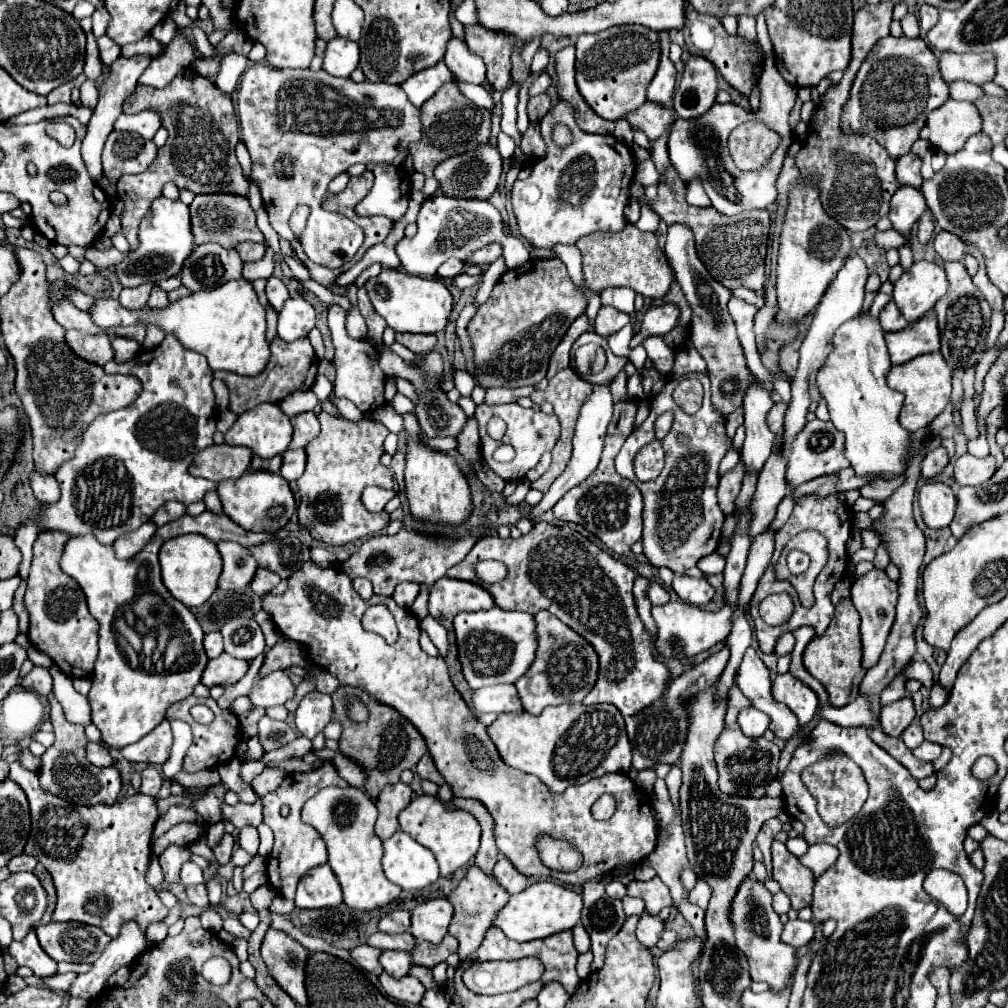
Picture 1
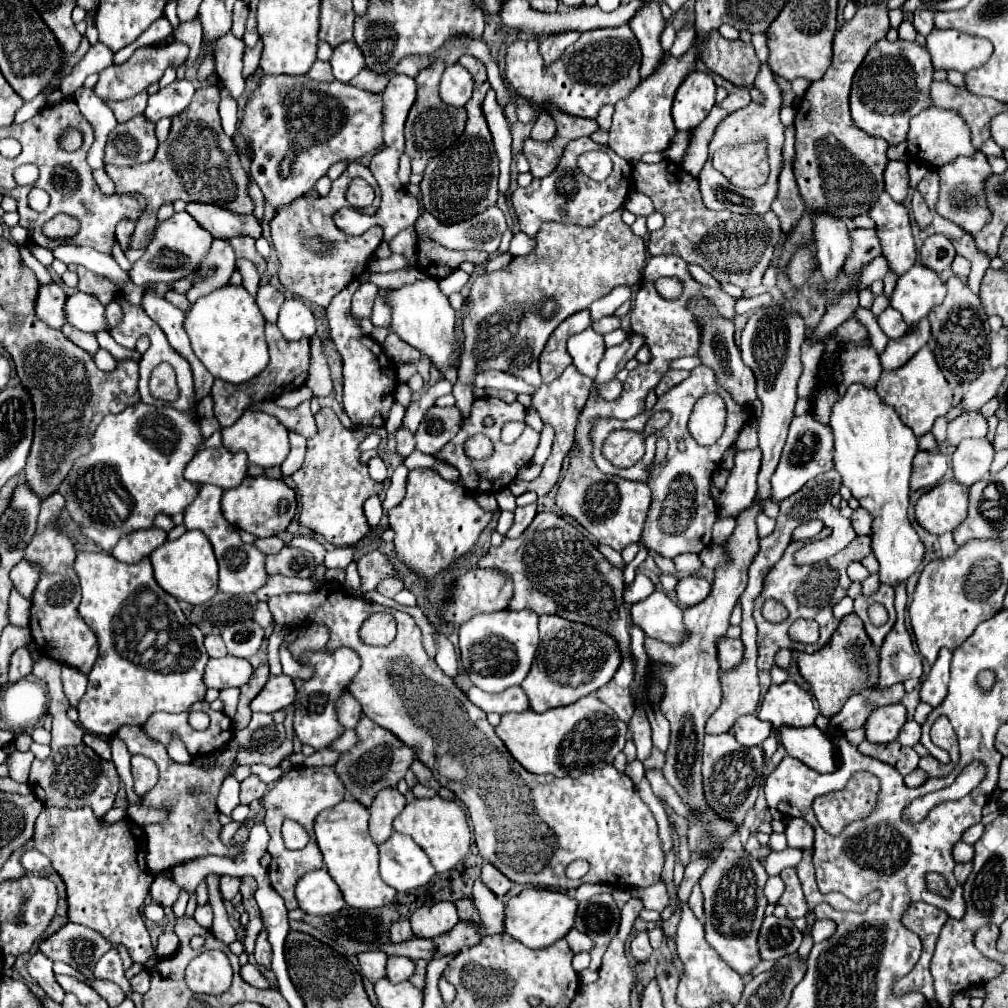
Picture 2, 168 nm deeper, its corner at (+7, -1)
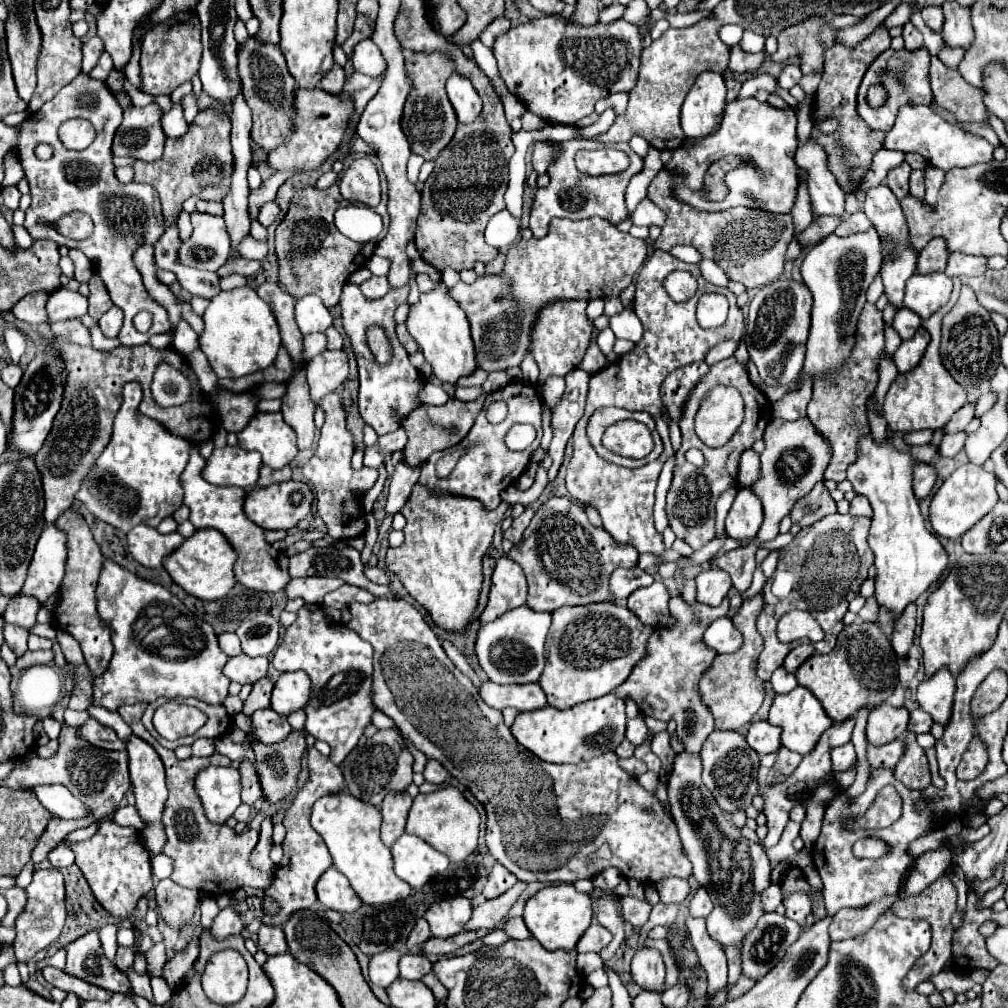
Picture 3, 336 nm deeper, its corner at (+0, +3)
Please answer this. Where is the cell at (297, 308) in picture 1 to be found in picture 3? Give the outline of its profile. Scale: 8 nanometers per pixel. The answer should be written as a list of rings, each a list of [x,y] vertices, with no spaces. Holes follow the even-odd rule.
[[[315,295],[303,297],[295,305],[295,319],[303,335],[309,333],[323,333],[333,325],[333,317],[323,301]]]

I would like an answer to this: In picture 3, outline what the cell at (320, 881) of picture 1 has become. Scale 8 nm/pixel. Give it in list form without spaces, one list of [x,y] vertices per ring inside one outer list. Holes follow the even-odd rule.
[[[335,867],[325,871],[317,881],[317,897],[327,909],[335,909],[339,913],[355,913],[363,901],[349,885],[347,877],[339,873]]]

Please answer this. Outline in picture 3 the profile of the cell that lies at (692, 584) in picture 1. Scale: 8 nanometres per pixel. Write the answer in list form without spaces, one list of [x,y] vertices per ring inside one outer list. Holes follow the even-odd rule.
[[[721,569],[701,571],[695,581],[697,581],[697,601],[705,605],[719,605],[731,589],[731,577]]]

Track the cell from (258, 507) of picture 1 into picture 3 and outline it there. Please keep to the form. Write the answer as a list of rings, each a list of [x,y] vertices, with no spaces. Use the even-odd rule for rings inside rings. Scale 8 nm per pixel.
[[[283,481],[253,489],[245,499],[245,513],[261,529],[291,529],[309,511],[313,493],[307,483]]]

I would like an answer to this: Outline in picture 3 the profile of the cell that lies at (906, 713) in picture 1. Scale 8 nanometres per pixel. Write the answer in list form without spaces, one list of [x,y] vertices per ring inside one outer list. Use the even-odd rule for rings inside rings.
[[[887,703],[875,707],[867,721],[867,741],[871,745],[885,745],[907,733],[909,711],[905,707],[891,707]]]

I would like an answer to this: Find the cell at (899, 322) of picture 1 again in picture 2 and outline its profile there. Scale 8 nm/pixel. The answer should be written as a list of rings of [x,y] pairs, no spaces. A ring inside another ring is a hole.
[[[892,307],[884,309],[878,315],[878,325],[890,339],[898,339],[908,331],[908,325],[902,321],[902,315],[898,315],[898,311]]]

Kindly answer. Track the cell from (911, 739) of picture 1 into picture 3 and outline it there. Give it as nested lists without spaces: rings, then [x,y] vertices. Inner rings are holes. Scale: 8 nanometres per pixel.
[[[915,709],[911,711],[911,719],[909,719],[909,731],[913,733],[927,733],[933,725],[933,719],[929,713],[921,711],[921,709]]]

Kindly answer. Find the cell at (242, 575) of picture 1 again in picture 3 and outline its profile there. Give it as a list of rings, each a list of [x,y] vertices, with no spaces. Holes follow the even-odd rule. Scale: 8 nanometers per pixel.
[[[193,445],[191,447],[191,459],[181,475],[181,483],[185,489],[185,505],[191,509],[191,517],[189,521],[197,527],[197,529],[205,529],[205,527],[213,527],[223,531],[223,535],[233,543],[233,547],[239,553],[239,559],[235,563],[235,577],[241,585],[255,589],[255,591],[265,591],[265,593],[277,593],[281,589],[285,589],[285,585],[291,581],[289,571],[287,571],[287,555],[283,555],[283,551],[275,551],[263,537],[263,529],[259,525],[255,525],[243,511],[243,503],[245,503],[245,489],[235,489],[235,487],[217,487],[207,483],[201,477],[201,471],[205,467],[205,459],[199,455],[199,447]]]

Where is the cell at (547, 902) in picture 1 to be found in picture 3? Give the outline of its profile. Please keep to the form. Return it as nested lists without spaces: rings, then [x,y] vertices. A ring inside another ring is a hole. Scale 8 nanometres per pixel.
[[[561,883],[561,885],[551,885],[541,889],[535,897],[531,897],[525,905],[525,925],[531,931],[531,935],[541,941],[541,945],[549,951],[565,949],[573,951],[577,941],[583,937],[587,927],[591,925],[593,917],[593,899],[587,893],[581,893],[575,889],[571,883]]]

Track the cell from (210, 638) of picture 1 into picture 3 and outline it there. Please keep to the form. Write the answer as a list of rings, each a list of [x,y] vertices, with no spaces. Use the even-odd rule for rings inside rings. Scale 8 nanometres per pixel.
[[[221,633],[219,635],[219,647],[231,657],[231,653],[243,653],[241,641],[235,633]]]

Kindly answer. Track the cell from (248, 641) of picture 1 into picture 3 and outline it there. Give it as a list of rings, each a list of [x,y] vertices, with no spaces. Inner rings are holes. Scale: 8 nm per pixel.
[[[263,613],[241,623],[237,635],[241,639],[243,653],[251,657],[269,655],[279,641],[279,621],[275,621],[269,613]]]

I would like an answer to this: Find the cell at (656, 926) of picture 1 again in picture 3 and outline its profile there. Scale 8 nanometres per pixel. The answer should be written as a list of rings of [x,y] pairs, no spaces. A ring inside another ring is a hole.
[[[641,947],[631,961],[633,981],[647,991],[663,991],[665,989],[665,965],[661,953],[657,949]]]

